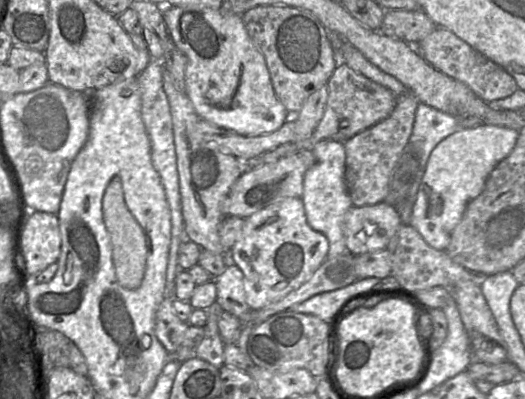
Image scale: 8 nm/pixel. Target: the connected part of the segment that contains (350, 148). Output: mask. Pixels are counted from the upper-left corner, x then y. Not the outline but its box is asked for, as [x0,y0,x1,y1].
[344,92,418,207]

